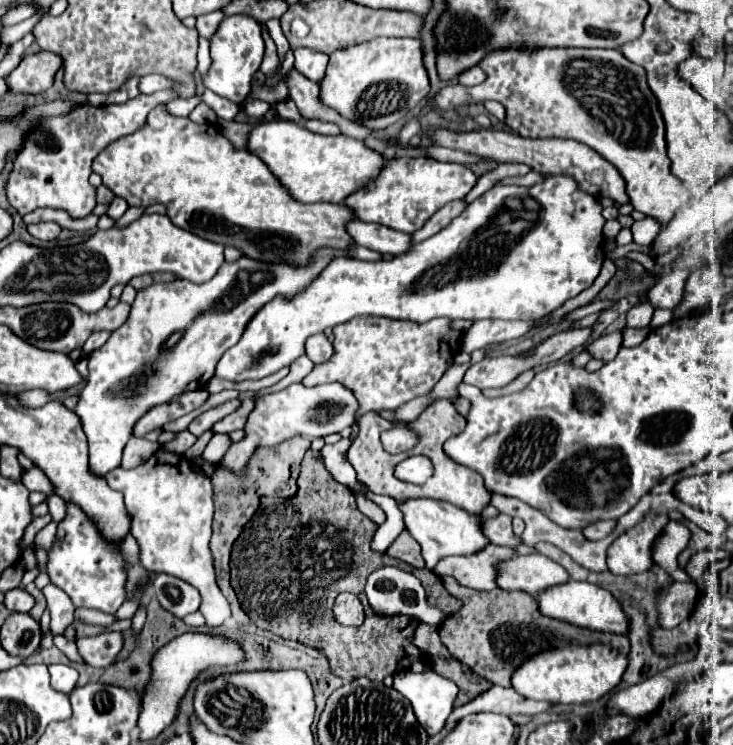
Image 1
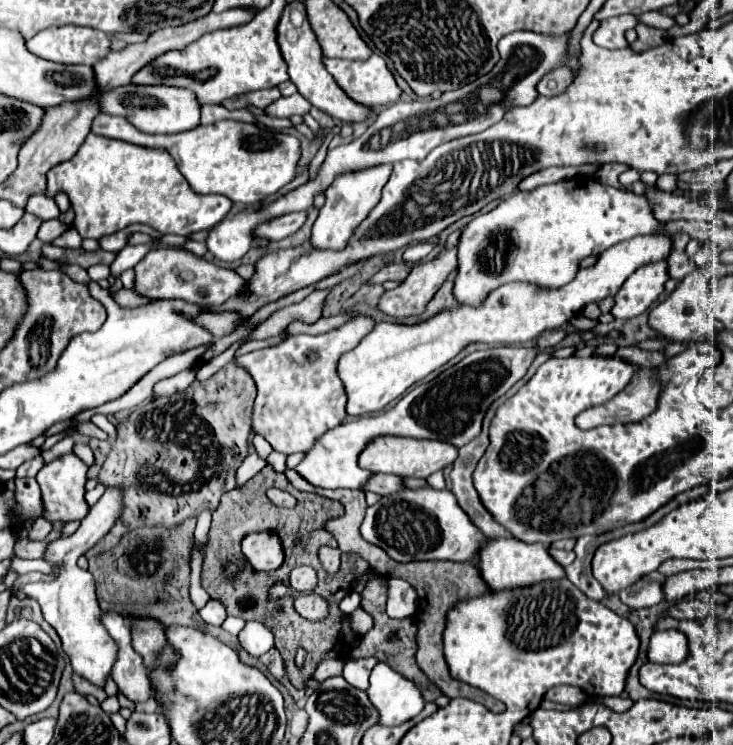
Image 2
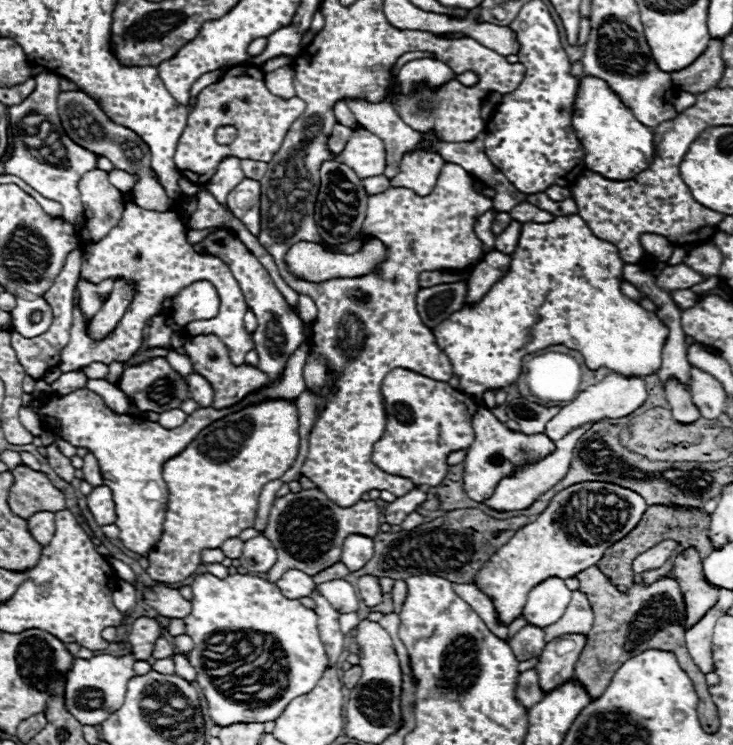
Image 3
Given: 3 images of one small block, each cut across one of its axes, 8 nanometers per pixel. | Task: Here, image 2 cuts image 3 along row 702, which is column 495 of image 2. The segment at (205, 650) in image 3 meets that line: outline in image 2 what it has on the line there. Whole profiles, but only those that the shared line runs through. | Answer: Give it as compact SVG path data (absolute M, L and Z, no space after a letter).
M590 176L538 186L530 192L518 190L464 228L458 244L454 296L462 304L478 306L504 282L520 280L560 288L576 276L582 258L598 256L612 244L652 234L656 228L658 220L646 196L622 192Z

